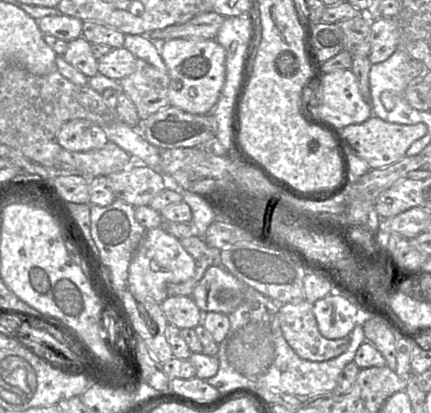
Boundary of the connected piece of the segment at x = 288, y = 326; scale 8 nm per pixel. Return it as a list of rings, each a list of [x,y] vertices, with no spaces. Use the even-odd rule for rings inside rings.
[[[296,299],[278,303],[282,335],[301,357],[310,361],[327,361],[345,351],[348,339],[328,339],[320,334],[311,302]]]

